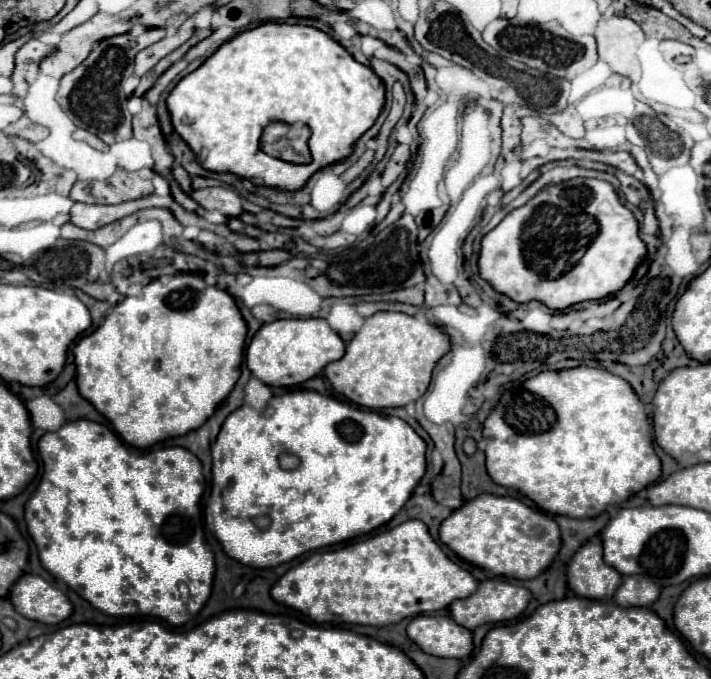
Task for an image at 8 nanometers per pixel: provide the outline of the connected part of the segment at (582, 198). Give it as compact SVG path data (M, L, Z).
M573 178L545 186L531 202L509 212L481 242L479 274L497 292L511 300L543 302L553 310L569 308L585 300L601 300L619 292L645 258L647 248L639 238L639 224L629 208L619 202L615 188L597 178Z

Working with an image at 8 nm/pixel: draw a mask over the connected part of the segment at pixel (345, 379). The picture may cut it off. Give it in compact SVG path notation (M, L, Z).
M377 312L347 344L341 360L325 366L325 376L347 400L363 408L397 408L427 392L435 364L451 350L449 336L433 324L401 312Z

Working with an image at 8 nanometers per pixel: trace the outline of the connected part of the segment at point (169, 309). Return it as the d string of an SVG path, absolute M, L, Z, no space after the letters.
M181 272L177 276L173 276L169 282L161 282L161 280L153 280L147 286L143 286L139 296L125 296L113 310L111 314L105 318L105 322L89 336L83 336L75 348L75 366L77 366L77 388L79 394L89 400L97 412L101 412L117 430L117 434L123 438L125 444L137 448L137 450L147 450L153 448L155 444L167 440L167 438L175 438L175 436L183 436L191 430L197 430L199 426L203 426L215 412L215 408L229 396L229 392L233 390L235 382L239 380L239 368L243 362L243 350L245 350L245 338L247 338L247 322L235 302L235 298L225 292L219 290L215 286L207 286L203 284L203 280L197 274L189 274L189 272Z

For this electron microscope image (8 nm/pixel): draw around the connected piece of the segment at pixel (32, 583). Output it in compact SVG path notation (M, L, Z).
M23 574L11 588L9 600L19 614L43 624L59 624L73 612L69 598L35 574Z

